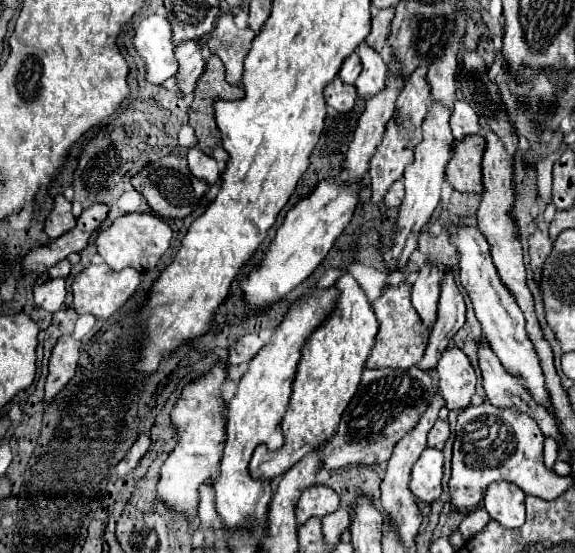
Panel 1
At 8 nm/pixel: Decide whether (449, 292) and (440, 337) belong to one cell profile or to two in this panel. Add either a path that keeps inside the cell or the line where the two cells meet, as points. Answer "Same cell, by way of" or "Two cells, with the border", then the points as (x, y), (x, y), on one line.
Same cell, by way of (446, 330)

